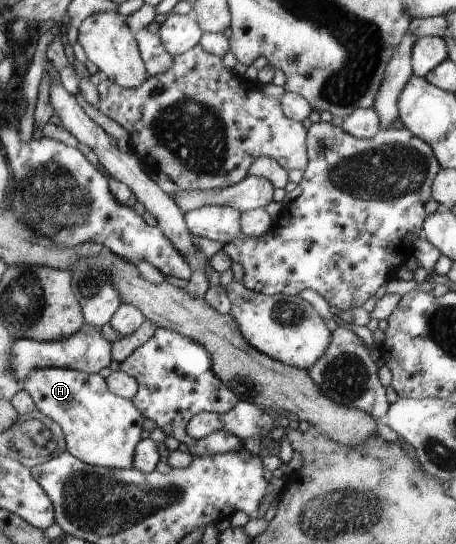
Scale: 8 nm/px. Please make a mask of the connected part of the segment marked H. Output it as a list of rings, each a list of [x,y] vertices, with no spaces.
[[[35,368],[23,380],[23,385],[37,409],[61,426],[67,452],[92,466],[132,467],[144,417],[134,402],[115,394],[105,378],[79,370]]]

